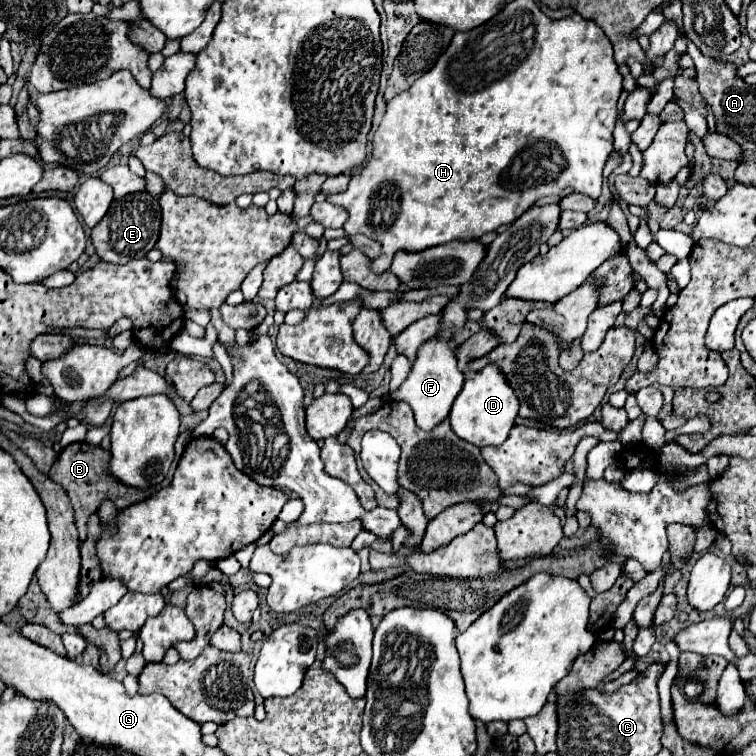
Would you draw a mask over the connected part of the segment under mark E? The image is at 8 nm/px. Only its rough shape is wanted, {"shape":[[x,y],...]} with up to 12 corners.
{"shape":[[146,190],[114,200],[90,238],[100,260],[146,256],[160,204]]}

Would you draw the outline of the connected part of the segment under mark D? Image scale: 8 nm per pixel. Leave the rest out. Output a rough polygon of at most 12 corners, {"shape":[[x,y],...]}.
{"shape":[[498,368],[464,382],[450,410],[454,434],[500,446],[518,400]]}

